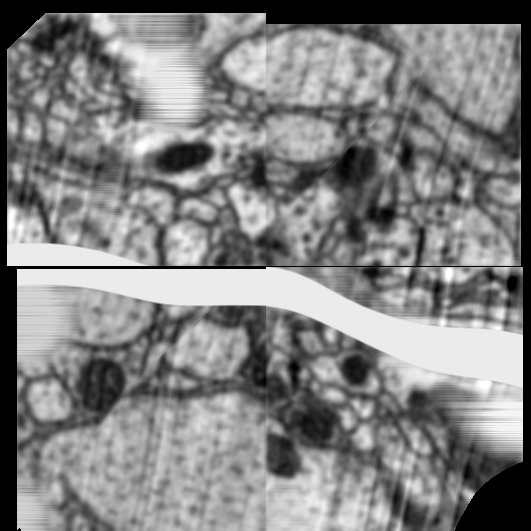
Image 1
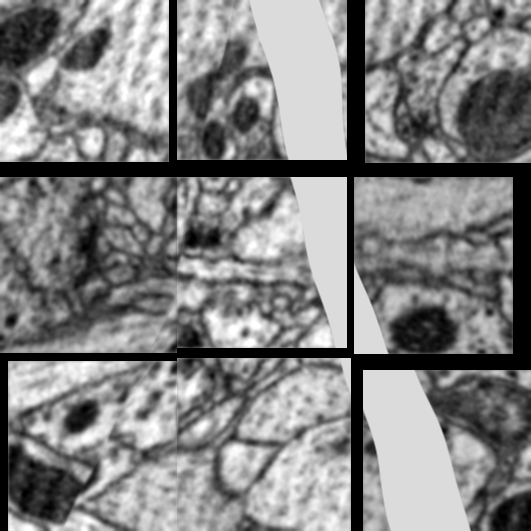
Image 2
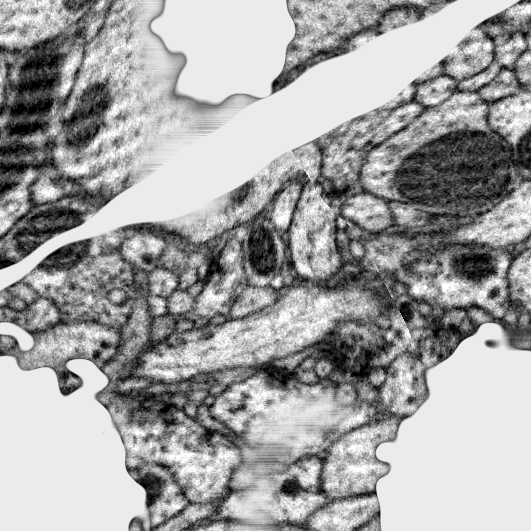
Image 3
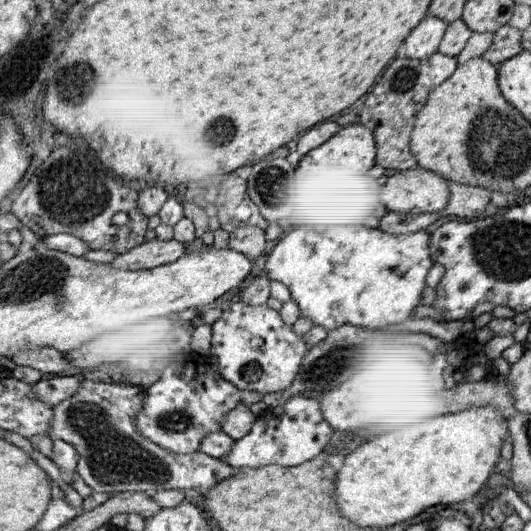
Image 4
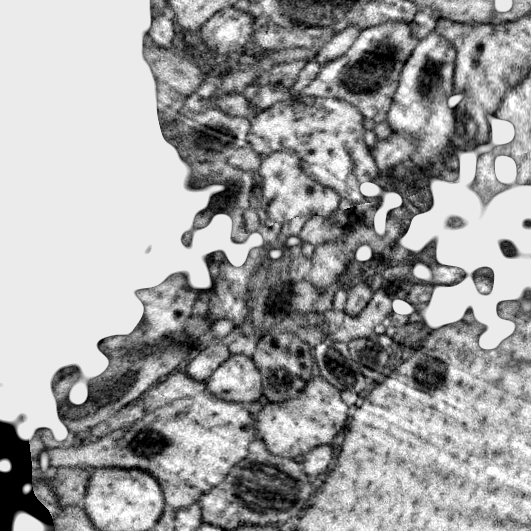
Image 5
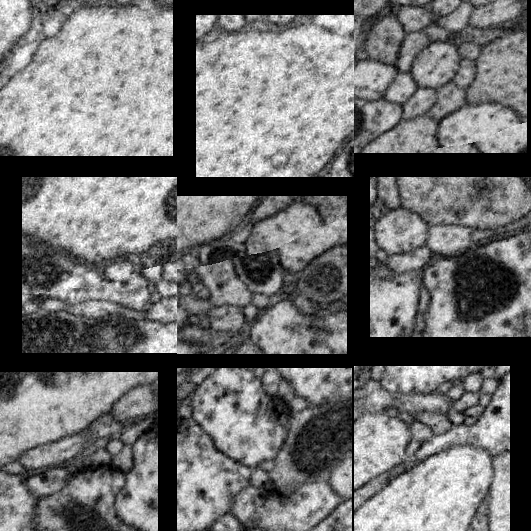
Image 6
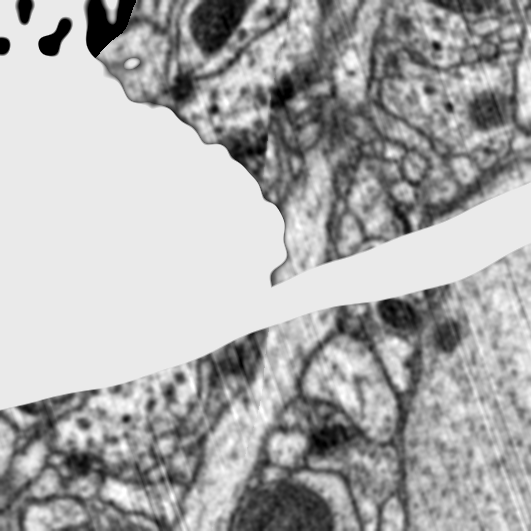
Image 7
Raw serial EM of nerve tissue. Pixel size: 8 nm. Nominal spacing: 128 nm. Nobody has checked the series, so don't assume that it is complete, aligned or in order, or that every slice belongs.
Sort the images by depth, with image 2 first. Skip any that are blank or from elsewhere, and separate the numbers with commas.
2, 7, 3, 4, 6, 1, 5

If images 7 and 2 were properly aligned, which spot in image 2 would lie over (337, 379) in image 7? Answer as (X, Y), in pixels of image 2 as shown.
(380, 133)

